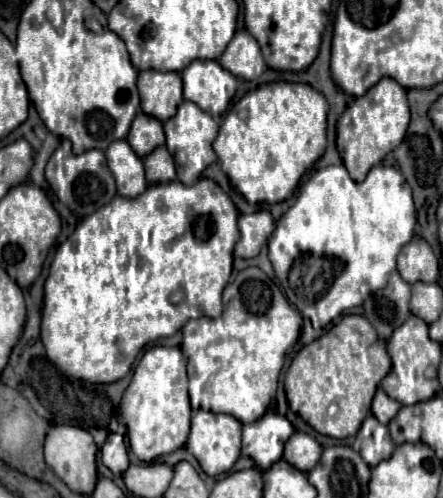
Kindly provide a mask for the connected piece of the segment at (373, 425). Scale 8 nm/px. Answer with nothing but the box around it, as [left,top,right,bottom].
[352,415,394,467]

